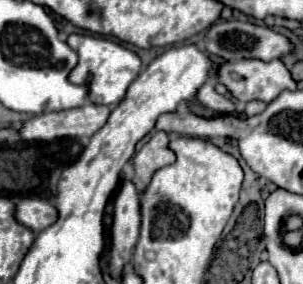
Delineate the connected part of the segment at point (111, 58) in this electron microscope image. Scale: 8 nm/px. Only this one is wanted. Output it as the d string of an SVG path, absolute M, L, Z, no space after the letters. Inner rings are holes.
M69 35L67 45L79 55L79 63L75 65L75 71L71 71L71 81L73 83L87 83L87 77L91 75L89 81L89 101L97 105L113 105L119 103L125 97L125 91L129 83L137 77L141 69L139 57L121 47L119 43L113 43L103 37L93 37L93 35Z

